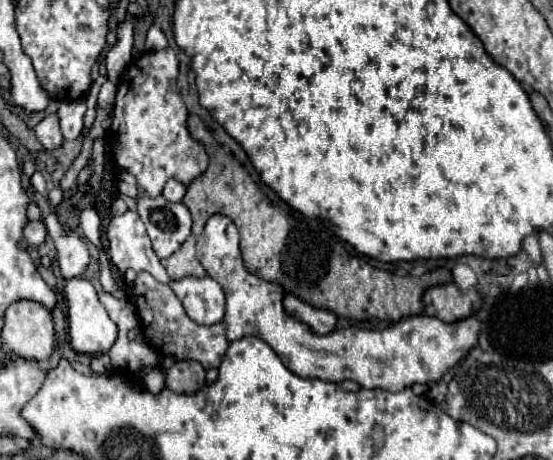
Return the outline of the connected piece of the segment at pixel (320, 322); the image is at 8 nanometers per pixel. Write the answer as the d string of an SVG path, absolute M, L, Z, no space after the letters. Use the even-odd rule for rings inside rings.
M285 293L283 297L283 307L289 315L293 315L297 321L305 323L315 335L327 335L335 329L337 317L331 311L325 309L315 309L309 303L303 303L299 299L295 299L295 295Z

